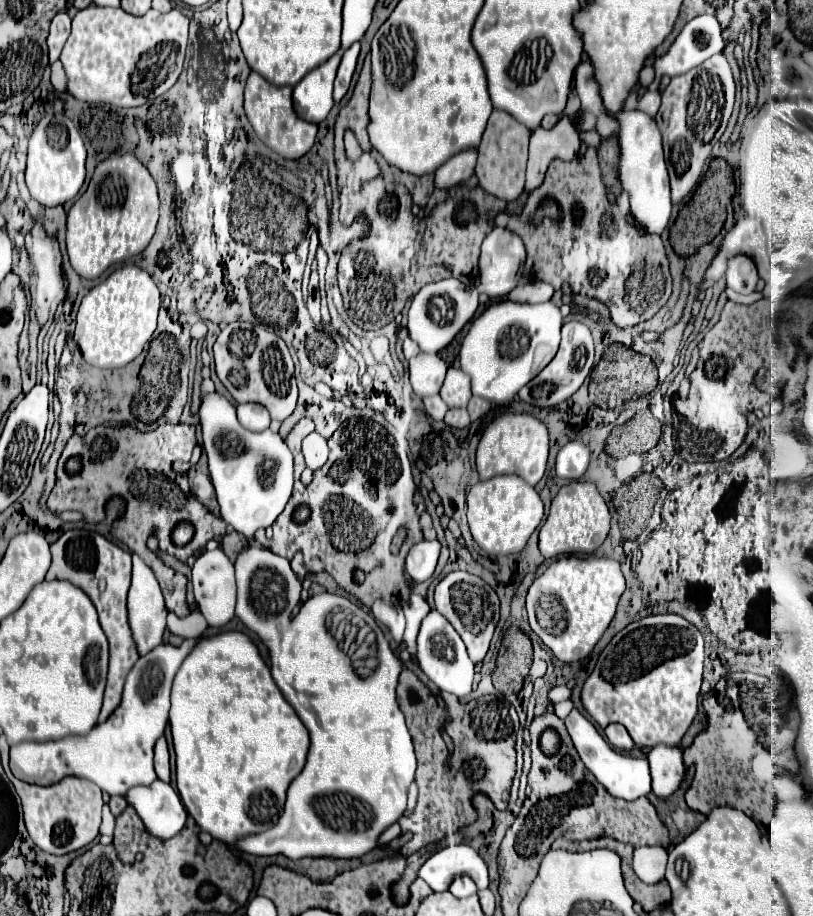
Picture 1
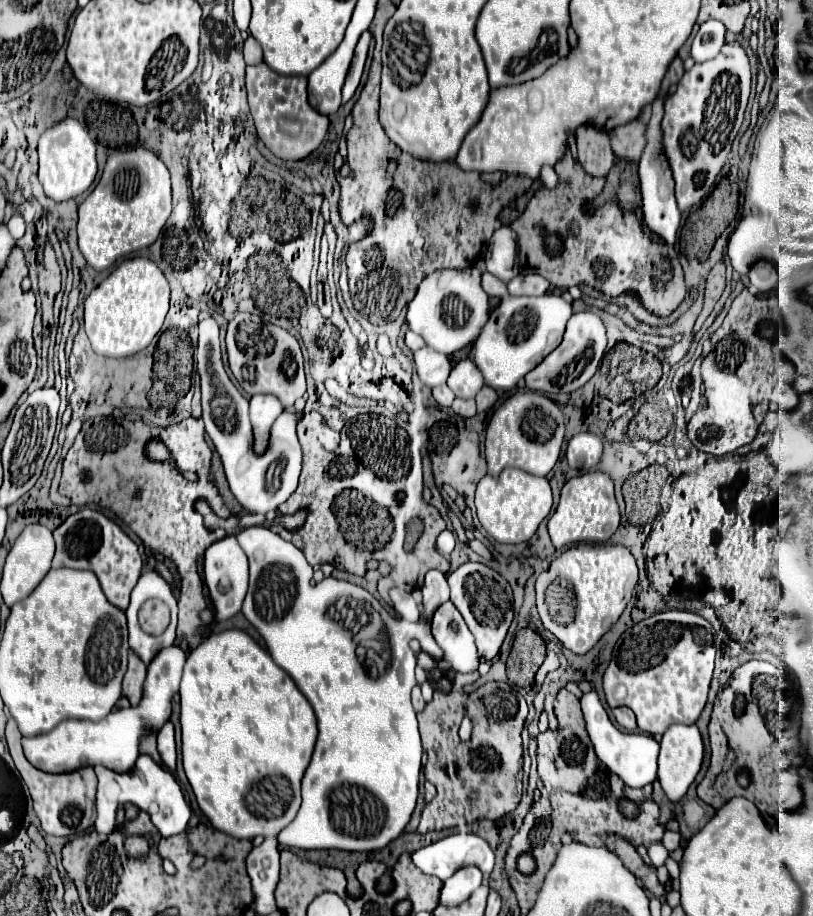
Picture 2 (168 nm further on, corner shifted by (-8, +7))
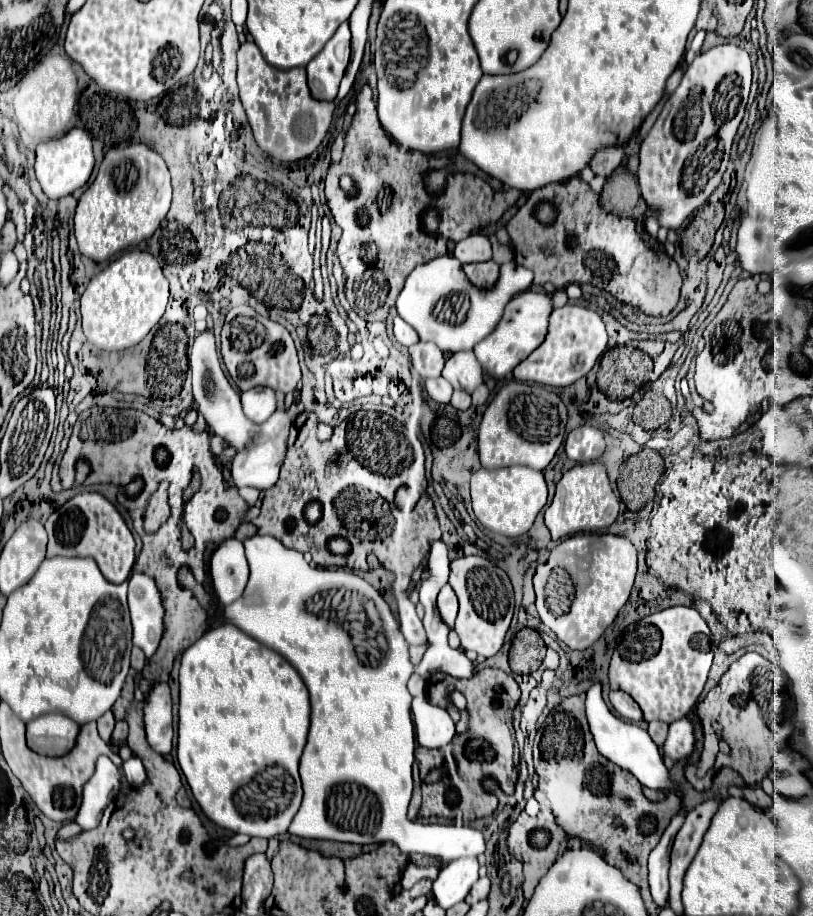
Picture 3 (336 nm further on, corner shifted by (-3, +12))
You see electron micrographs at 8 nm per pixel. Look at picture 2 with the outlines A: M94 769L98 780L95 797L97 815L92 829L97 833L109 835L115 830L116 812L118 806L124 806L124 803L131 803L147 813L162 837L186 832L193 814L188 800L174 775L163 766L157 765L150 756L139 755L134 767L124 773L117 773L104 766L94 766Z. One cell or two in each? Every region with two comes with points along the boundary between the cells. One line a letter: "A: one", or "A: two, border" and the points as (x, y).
A: one

